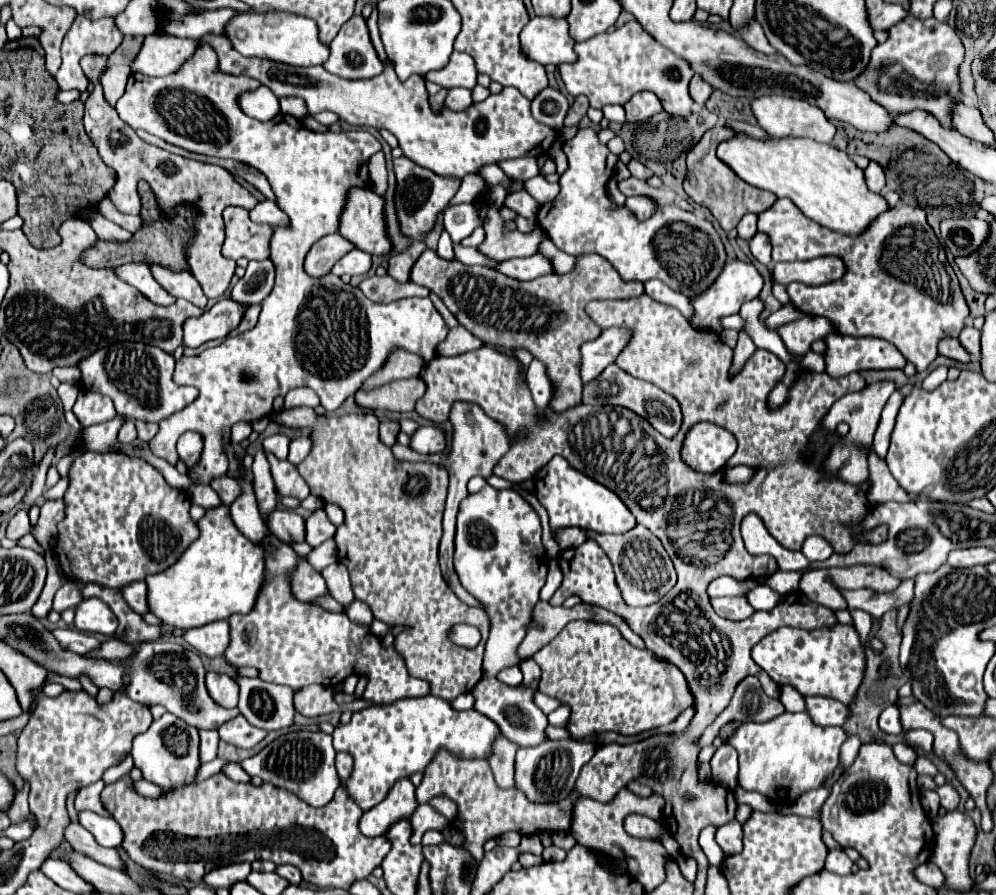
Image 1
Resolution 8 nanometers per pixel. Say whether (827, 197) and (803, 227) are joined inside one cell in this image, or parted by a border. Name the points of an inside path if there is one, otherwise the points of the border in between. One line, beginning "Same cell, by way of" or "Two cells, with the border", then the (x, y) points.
Two cells, with the border (778, 199), (786, 198), (792, 200), (793, 204), (807, 218), (814, 220), (817, 224), (821, 224), (822, 227), (829, 228), (829, 230), (848, 235)

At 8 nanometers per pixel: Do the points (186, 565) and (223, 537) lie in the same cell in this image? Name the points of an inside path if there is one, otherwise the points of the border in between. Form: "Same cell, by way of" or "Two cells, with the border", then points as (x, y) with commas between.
Same cell, by way of (202, 547)

